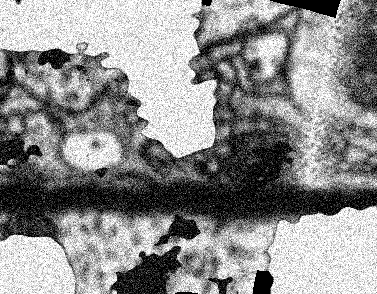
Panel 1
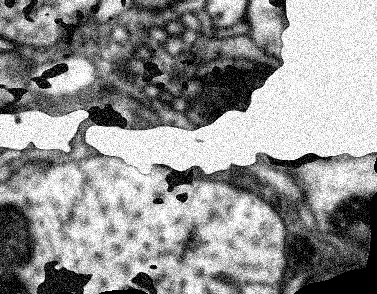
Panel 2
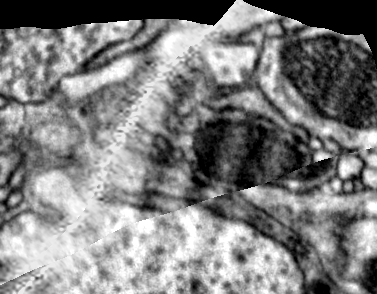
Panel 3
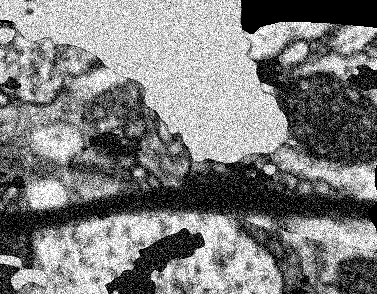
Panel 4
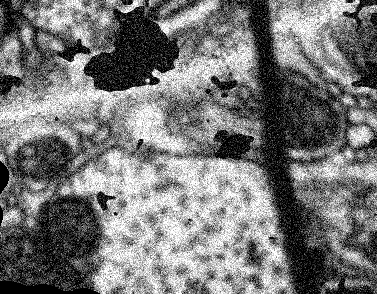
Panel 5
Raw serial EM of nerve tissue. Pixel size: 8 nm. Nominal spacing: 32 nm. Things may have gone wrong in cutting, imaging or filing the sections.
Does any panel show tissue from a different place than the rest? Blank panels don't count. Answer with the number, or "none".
none

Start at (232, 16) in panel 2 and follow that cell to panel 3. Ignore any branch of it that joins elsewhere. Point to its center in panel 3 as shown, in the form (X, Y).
(230, 66)

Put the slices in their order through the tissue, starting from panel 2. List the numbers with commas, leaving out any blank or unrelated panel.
2, 1, 4, 3, 5

